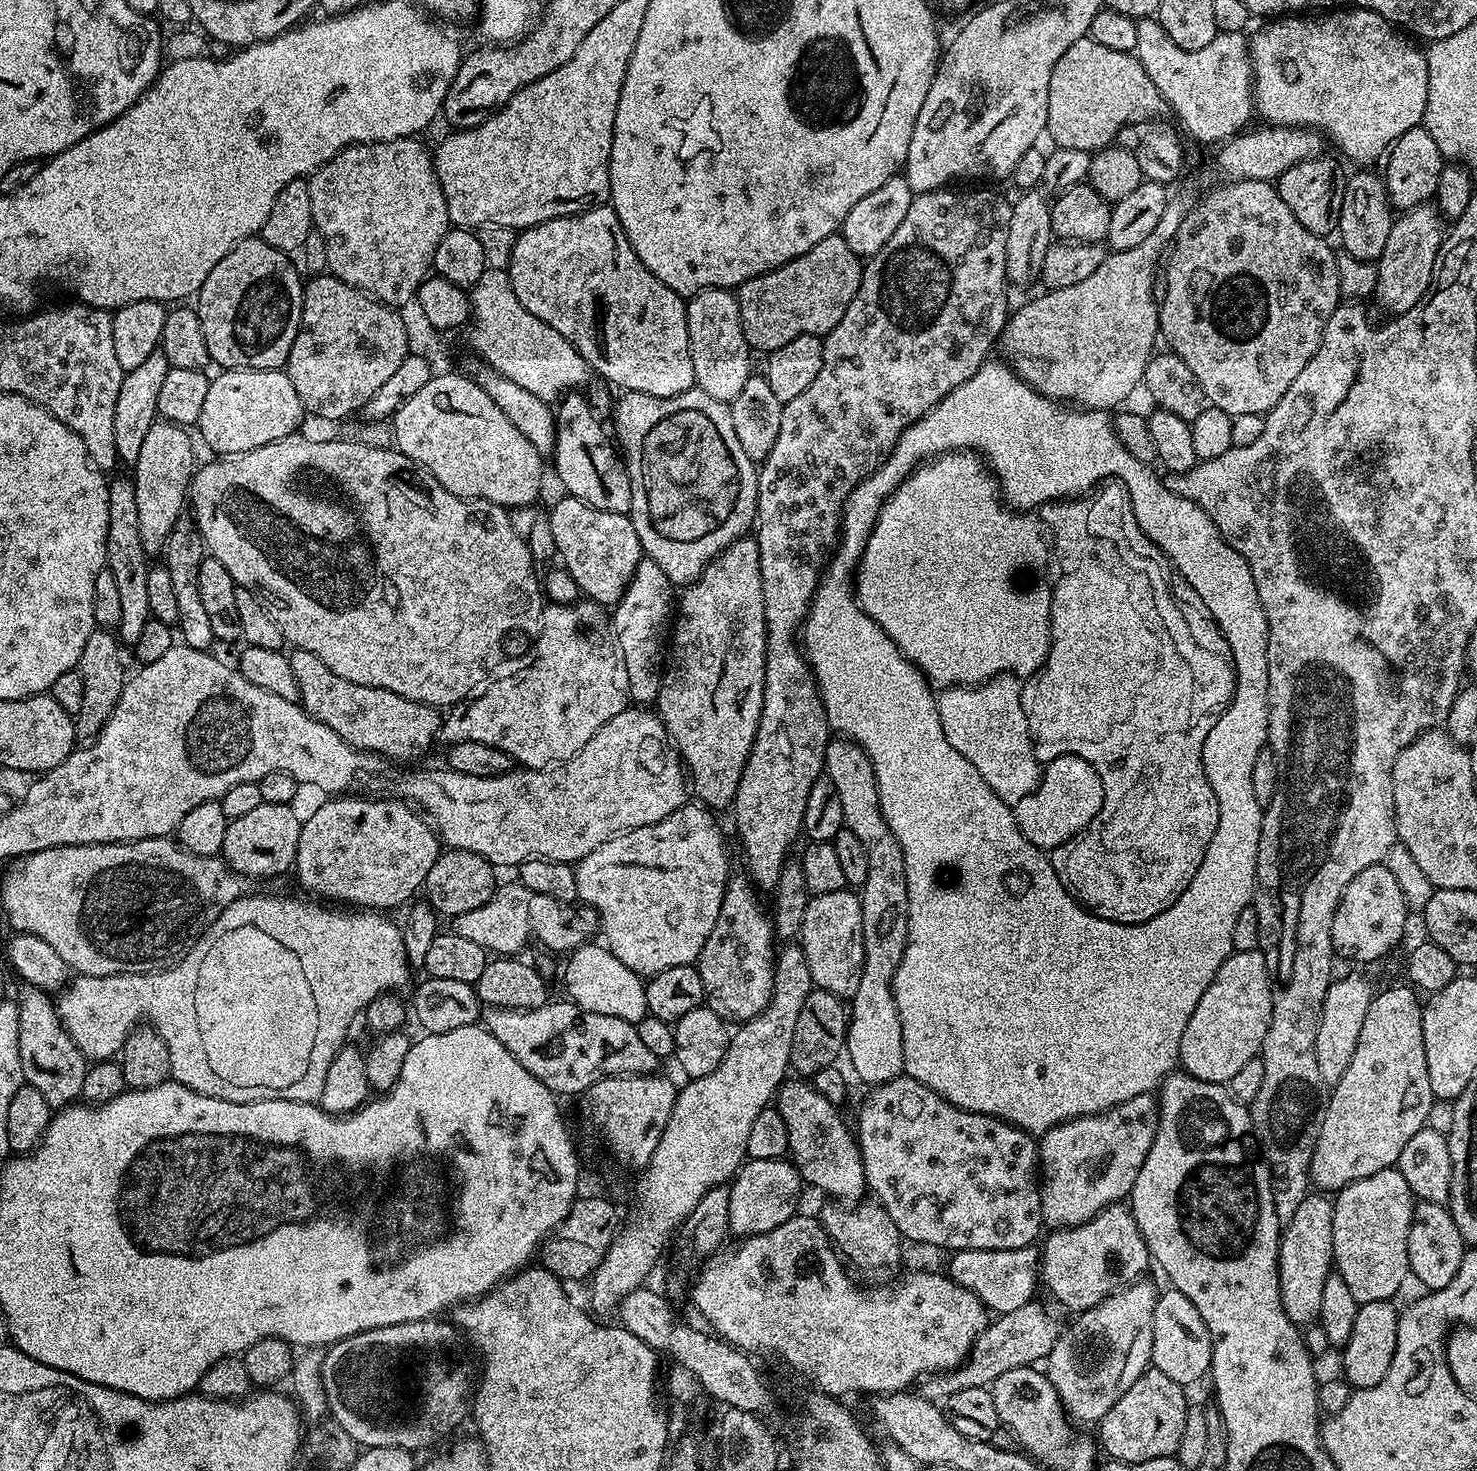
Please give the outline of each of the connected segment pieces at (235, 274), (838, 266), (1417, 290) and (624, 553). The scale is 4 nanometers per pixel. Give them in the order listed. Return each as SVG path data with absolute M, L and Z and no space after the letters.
M249 238L234 245L226 254L226 258L222 258L222 262L218 262L218 266L214 266L214 270L210 270L206 282L201 286L198 295L195 297L194 307L202 322L202 334L206 334L208 359L213 365L221 364L219 367L224 370L229 368L271 368L273 370L280 370L287 365L290 346L294 346L294 338L300 329L305 286L305 281L303 279L300 280L301 273L298 271L298 268L298 273L296 273L295 266L288 260L291 260L289 253L274 250L274 246L270 246L265 240Z
M837 234L822 238L818 246L806 250L806 254L786 262L781 268L765 276L750 278L736 292L748 347L767 354L802 334L827 336L838 322L842 322L842 314L846 314L850 302L854 302L863 276L861 257L846 246L843 235Z
M1431 203L1401 211L1393 219L1392 229L1386 237L1386 246L1380 259L1375 261L1378 282L1374 300L1392 316L1401 316L1426 294L1440 258L1440 245L1446 235L1446 224Z
M567 494L561 495L561 500L552 508L552 513L547 513L550 530L553 531L555 555L561 560L563 571L574 578L577 589L587 599L593 600L601 606L615 606L624 596L624 591L628 588L632 580L634 570L639 566L642 553L638 534L632 525L632 517L628 514L614 514L610 510L598 510L586 502Z

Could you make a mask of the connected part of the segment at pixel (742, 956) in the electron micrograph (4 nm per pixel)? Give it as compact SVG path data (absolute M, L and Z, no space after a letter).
M729 875L728 885L722 898L722 910L718 910L718 922L714 922L714 930L710 930L710 938L706 938L706 946L702 946L698 967L706 1007L714 1010L726 1022L743 1022L762 1014L772 997L774 990L774 972L776 970L777 949L774 945L774 929L772 917L766 904L760 901L761 893L747 875Z

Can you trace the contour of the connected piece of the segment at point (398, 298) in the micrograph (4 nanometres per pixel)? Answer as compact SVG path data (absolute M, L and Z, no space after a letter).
M407 136L397 140L383 140L382 142L370 142L369 144L352 144L341 150L337 156L330 158L322 167L317 168L311 176L307 177L308 189L310 190L310 202L312 203L312 222L315 231L326 238L326 262L327 271L336 276L342 282L354 286L358 291L372 296L382 304L397 310L403 309L403 304L412 304L416 299L416 291L420 284L433 271L432 259L434 250L438 250L438 242L447 234L450 227L448 211L446 210L446 198L442 194L442 186L436 177L436 166L433 153L430 148L420 141L420 138Z

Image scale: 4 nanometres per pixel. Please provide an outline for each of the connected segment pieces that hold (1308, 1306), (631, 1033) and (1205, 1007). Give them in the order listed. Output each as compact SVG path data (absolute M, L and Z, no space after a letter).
M1310 1194L1304 1199L1302 1206L1298 1206L1298 1211L1294 1213L1294 1218L1290 1218L1290 1222L1283 1225L1280 1233L1280 1297L1290 1322L1298 1326L1312 1326L1319 1321L1322 1286L1326 1286L1328 1273L1334 1268L1333 1201L1327 1195L1316 1195Z
M561 998L560 1001L549 1002L542 1005L541 1008L525 1008L523 1010L518 1008L498 1008L495 1006L488 1006L483 1009L482 1012L482 1026L490 1033L494 1034L494 1038L498 1038L498 1042L502 1042L502 1046L506 1046L506 1050L521 1064L529 1074L531 1074L533 1080L542 1082L545 1086L551 1090L554 1094L559 1094L561 1097L572 1096L577 1094L583 1094L588 1091L590 1085L594 1082L598 1082L602 1078L607 1076L647 1076L655 1073L658 1067L658 1061L654 1054L650 1054L650 1049L642 1043L638 1038L638 1030L635 1024L626 1022L620 1016L611 1016L610 1014L594 1014L593 1012L584 1012L576 1004L573 1004L571 1000L567 998Z
M1233 951L1232 955L1226 958L1226 962L1222 962L1218 974L1214 974L1214 982L1206 986L1206 994L1202 994L1198 1006L1194 1006L1190 1022L1186 1022L1186 1031L1182 1033L1179 1063L1183 1071L1202 1082L1227 1085L1228 1080L1234 1078L1234 1074L1238 1074L1242 1066L1246 1066L1246 1062L1259 1057L1266 1030L1270 1030L1274 997L1272 980L1268 977L1268 960L1261 952Z

